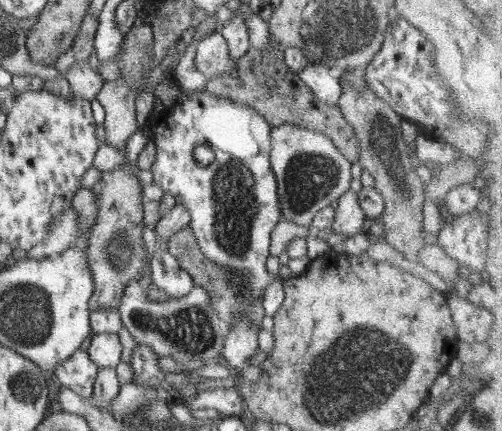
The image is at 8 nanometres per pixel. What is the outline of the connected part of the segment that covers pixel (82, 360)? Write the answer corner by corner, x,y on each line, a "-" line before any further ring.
76,349
63,363
56,365
53,377
82,399
90,400
98,371
87,352

